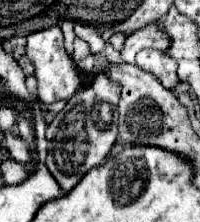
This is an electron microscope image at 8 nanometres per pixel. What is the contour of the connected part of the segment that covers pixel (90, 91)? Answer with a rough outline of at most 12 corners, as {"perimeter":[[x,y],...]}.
{"perimeter":[[104,74],[66,102],[46,138],[64,194],[118,140],[118,84]]}

